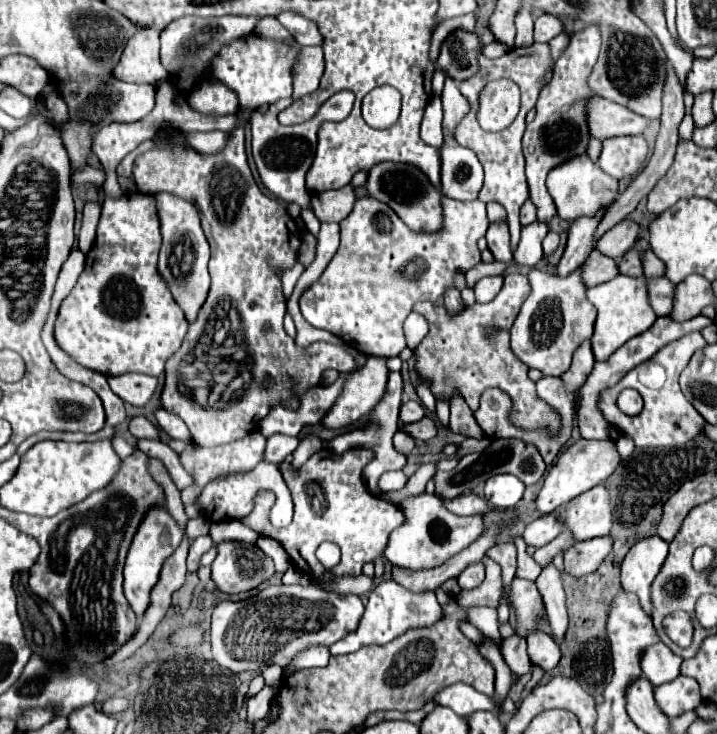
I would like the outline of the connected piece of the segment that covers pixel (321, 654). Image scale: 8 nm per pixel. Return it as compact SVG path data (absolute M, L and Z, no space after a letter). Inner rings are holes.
M311 647L305 653L297 655L289 667L297 669L309 669L309 667L325 667L329 661L329 649L327 647Z

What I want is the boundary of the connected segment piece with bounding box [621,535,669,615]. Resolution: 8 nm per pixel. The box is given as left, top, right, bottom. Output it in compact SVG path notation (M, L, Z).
M653 535L649 539L643 539L631 547L625 561L621 563L621 583L623 589L629 593L635 593L639 597L639 603L647 615L653 611L651 603L651 583L661 571L665 559L667 559L669 545Z

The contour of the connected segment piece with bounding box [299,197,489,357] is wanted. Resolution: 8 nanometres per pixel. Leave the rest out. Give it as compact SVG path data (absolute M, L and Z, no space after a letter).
M361 197L355 203L355 209L343 219L341 225L341 245L321 273L321 277L305 289L301 295L301 313L313 327L331 331L347 345L357 349L363 355L377 355L377 357L397 357L405 347L405 333L403 321L413 311L417 301L431 301L437 303L447 289L455 287L455 275L467 273L475 265L481 263L481 253L477 249L479 237L485 237L489 227L485 203L463 203L443 197L443 229L441 233L427 235L427 233L413 233L409 227L393 213L393 209L373 197Z

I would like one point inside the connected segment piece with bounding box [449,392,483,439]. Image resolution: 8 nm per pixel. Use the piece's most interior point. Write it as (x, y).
(461, 420)

